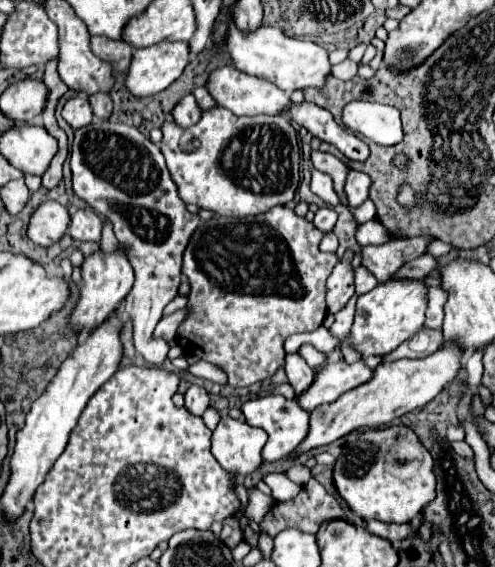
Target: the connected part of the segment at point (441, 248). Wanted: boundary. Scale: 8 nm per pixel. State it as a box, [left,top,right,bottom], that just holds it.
[427,239,455,257]

